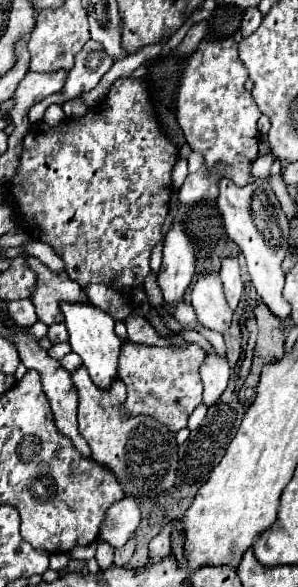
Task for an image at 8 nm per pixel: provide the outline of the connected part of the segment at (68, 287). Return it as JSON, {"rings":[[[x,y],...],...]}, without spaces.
{"rings":[[[28,257],[28,265],[38,275],[38,287],[36,287],[36,293],[32,295],[32,303],[36,305],[36,313],[42,323],[52,325],[56,323],[56,319],[64,321],[64,315],[60,311],[60,305],[64,301],[90,303],[88,295],[84,293],[84,287],[68,279],[66,271],[54,273],[36,257]]]}

